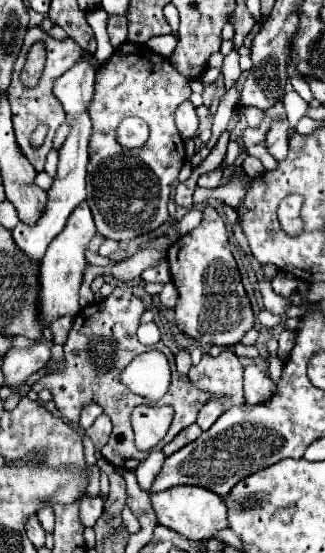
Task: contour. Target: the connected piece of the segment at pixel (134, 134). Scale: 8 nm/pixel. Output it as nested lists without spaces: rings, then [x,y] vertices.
[[[138,117],[125,118],[117,129],[117,140],[126,149],[142,147],[146,139],[148,139],[148,127]]]

